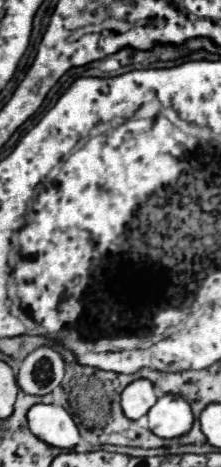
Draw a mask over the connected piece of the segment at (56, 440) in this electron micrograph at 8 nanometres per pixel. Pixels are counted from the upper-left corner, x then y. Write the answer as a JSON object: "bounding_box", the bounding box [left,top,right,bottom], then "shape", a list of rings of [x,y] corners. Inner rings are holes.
{"bounding_box":[29,404,79,450],"shape":[[[37,404],[29,410],[29,430],[53,448],[73,450],[79,444],[79,430],[65,408],[55,404]]]}

